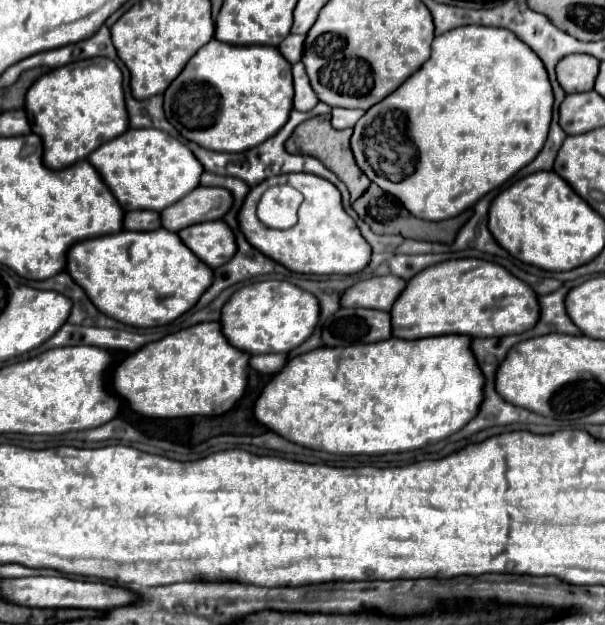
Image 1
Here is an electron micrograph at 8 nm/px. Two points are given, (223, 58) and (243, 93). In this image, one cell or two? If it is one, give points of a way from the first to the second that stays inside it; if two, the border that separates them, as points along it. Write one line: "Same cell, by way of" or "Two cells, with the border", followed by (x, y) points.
Same cell, by way of (246, 88)

